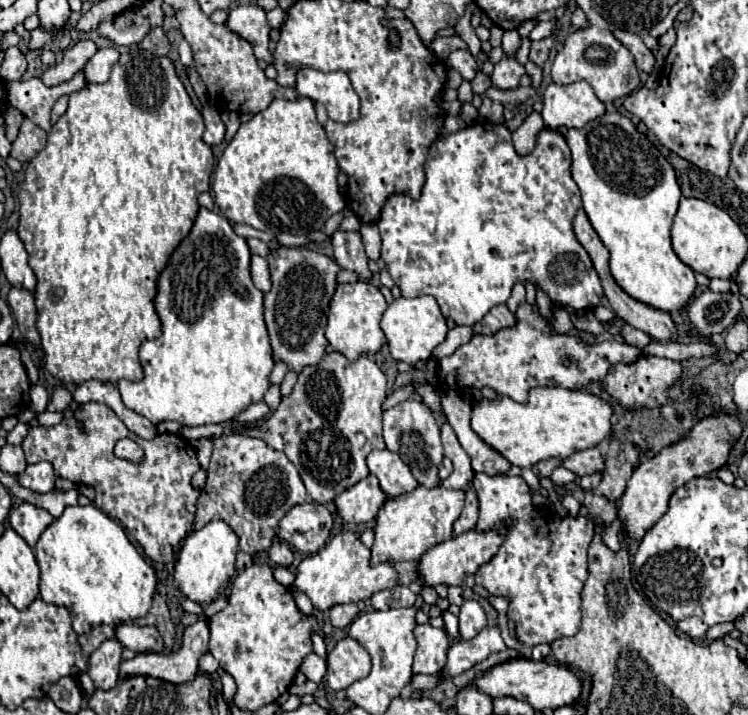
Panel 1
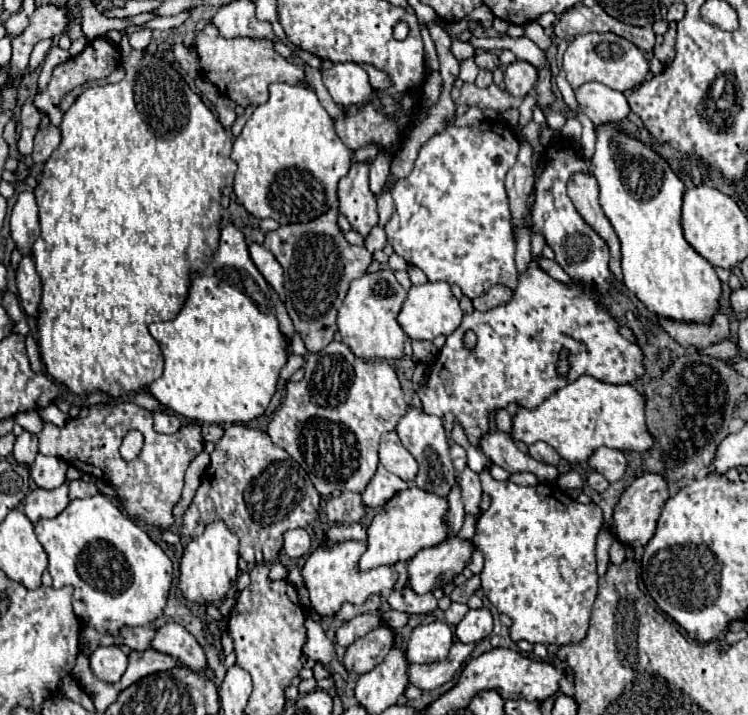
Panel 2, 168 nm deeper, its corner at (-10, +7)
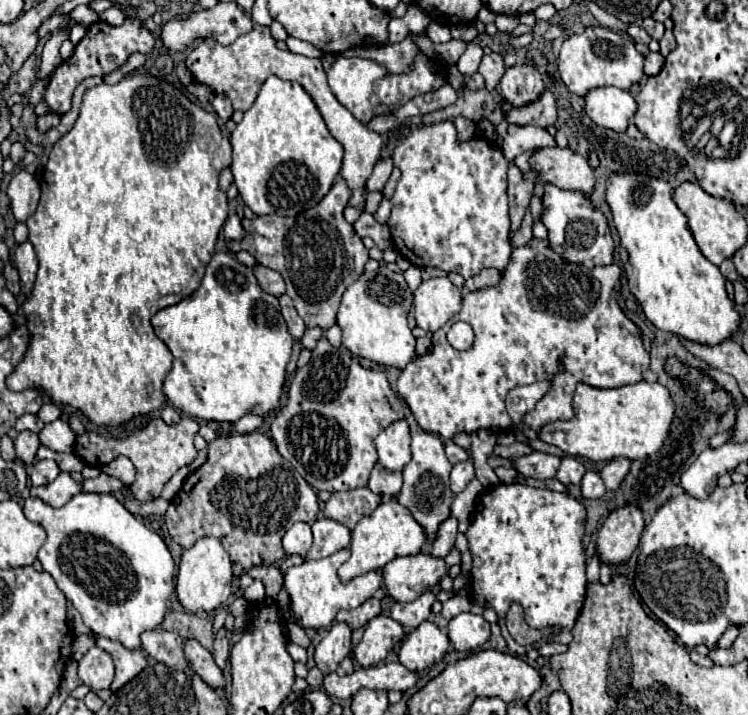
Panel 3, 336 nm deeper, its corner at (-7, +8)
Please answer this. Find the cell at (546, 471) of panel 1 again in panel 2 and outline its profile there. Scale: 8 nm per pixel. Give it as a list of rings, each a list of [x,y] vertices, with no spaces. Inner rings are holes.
[[[538,443],[538,445],[532,445],[532,447],[528,447],[530,449],[530,457],[532,459],[536,459],[536,461],[540,461],[540,463],[546,463],[546,465],[552,465],[552,467],[558,467],[558,463],[560,463],[560,455],[558,455],[558,451],[554,449],[554,447],[550,447],[550,445],[546,445],[546,443]]]

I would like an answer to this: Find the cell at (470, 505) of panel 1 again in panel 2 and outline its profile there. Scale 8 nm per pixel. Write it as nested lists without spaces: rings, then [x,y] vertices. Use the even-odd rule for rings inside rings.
[[[464,469],[458,475],[458,483],[462,487],[462,503],[466,509],[466,515],[478,515],[480,513],[480,501],[482,501],[482,485],[478,479],[478,473],[472,469]]]

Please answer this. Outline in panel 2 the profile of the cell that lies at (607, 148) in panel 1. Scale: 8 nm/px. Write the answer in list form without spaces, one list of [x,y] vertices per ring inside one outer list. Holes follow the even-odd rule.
[[[610,123],[596,127],[596,151],[590,163],[592,175],[596,177],[600,187],[600,207],[622,243],[624,285],[658,317],[708,323],[710,317],[716,313],[722,287],[720,279],[714,273],[714,267],[704,257],[700,257],[682,235],[680,207],[684,183],[680,181],[680,177],[652,147],[624,133],[618,125]]]

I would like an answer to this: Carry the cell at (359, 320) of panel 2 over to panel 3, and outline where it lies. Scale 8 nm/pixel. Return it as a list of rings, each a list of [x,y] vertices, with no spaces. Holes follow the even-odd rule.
[[[385,266],[375,272],[363,272],[351,288],[343,294],[337,324],[343,330],[343,346],[359,358],[371,362],[405,368],[415,356],[415,336],[409,328],[409,308],[413,304],[413,292],[409,290],[403,274],[391,272]]]

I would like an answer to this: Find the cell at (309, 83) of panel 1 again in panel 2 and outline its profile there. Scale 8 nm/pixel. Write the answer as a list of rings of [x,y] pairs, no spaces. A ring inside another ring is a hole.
[[[336,63],[322,69],[322,81],[330,91],[336,105],[360,105],[372,97],[366,71],[356,63]]]

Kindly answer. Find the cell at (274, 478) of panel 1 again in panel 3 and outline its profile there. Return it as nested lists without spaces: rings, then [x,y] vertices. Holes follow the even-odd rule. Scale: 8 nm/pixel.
[[[259,432],[251,434],[227,434],[219,436],[213,442],[209,442],[209,456],[203,466],[199,466],[195,472],[191,472],[181,492],[169,502],[169,508],[165,512],[165,526],[171,534],[171,538],[181,548],[191,548],[199,538],[213,536],[219,538],[227,554],[231,556],[231,562],[239,562],[245,570],[261,564],[275,564],[277,560],[283,560],[287,554],[281,546],[281,538],[287,532],[289,524],[295,522],[307,522],[313,524],[319,514],[319,498],[311,490],[311,486],[297,474],[297,470],[279,456],[273,440]]]

